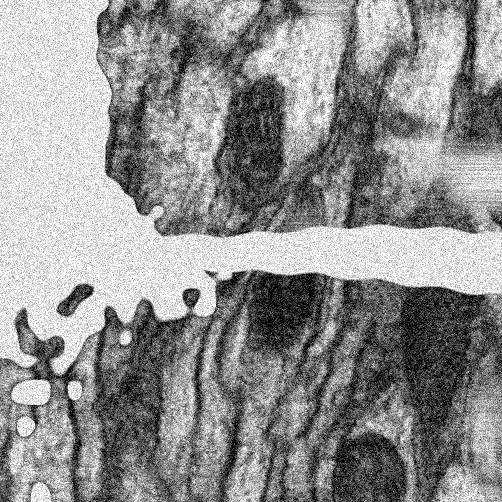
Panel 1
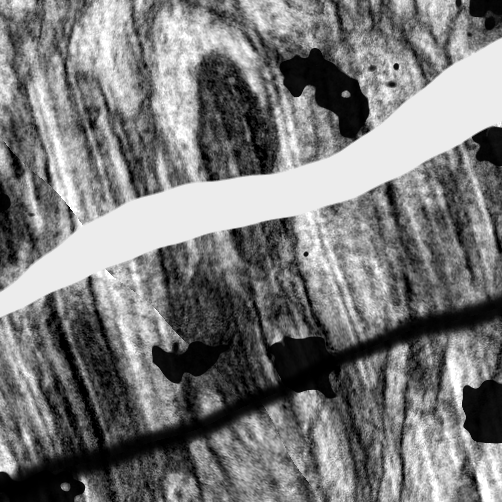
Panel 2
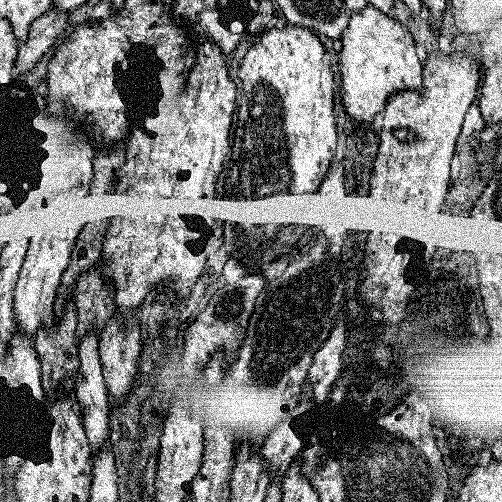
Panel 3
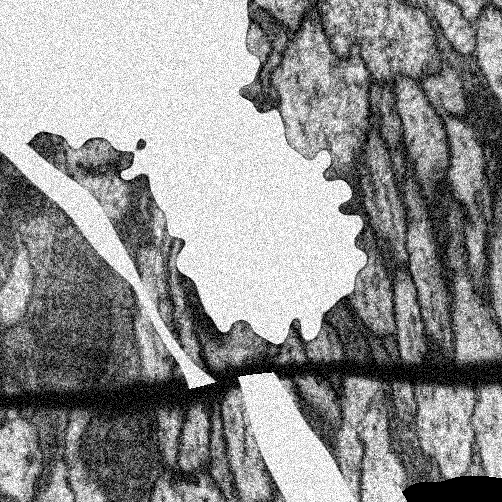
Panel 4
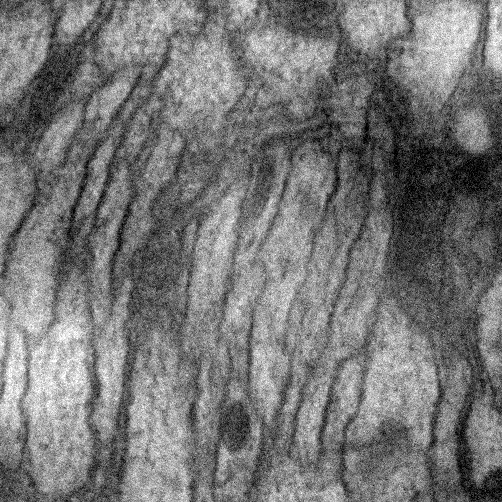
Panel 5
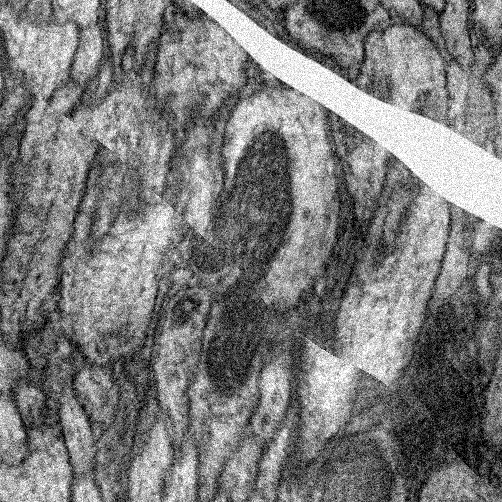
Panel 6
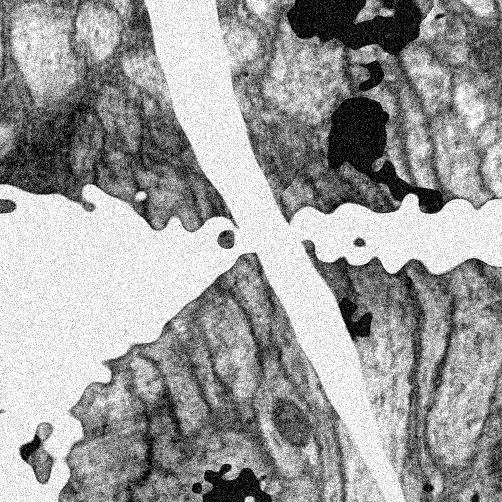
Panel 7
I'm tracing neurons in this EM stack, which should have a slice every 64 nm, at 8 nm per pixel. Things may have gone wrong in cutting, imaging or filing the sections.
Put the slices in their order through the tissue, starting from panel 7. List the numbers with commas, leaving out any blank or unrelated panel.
7, 5, 4, 1, 3, 2, 6

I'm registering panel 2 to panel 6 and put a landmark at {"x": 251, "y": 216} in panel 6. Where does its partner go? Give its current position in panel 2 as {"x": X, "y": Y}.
{"x": 238, "y": 144}

